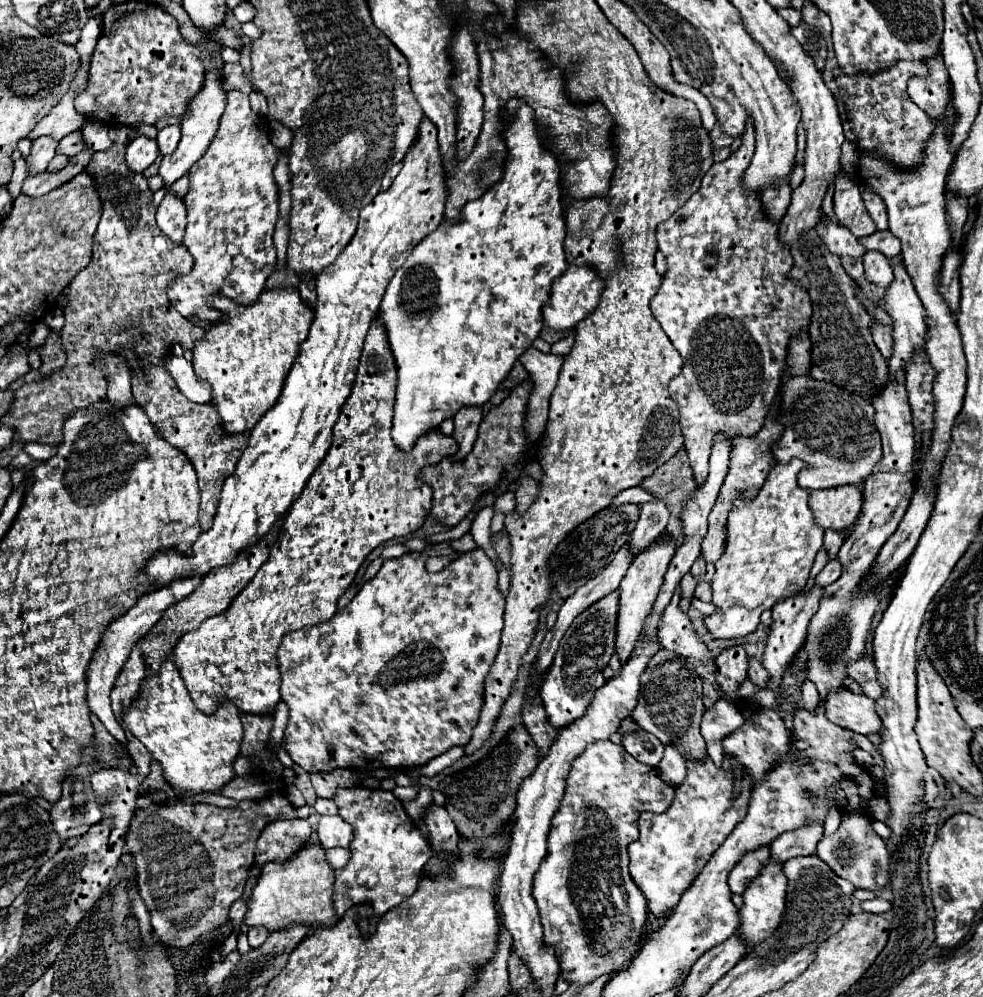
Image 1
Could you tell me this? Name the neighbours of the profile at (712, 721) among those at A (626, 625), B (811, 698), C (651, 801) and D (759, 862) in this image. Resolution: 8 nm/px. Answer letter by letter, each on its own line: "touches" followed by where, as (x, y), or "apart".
A: apart
B: apart
C: apart
D: apart

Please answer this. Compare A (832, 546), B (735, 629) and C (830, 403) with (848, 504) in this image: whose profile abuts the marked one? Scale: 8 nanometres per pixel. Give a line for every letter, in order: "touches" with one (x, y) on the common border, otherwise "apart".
A: touches (836, 531)
B: touches (813, 515)
C: touches (835, 486)

